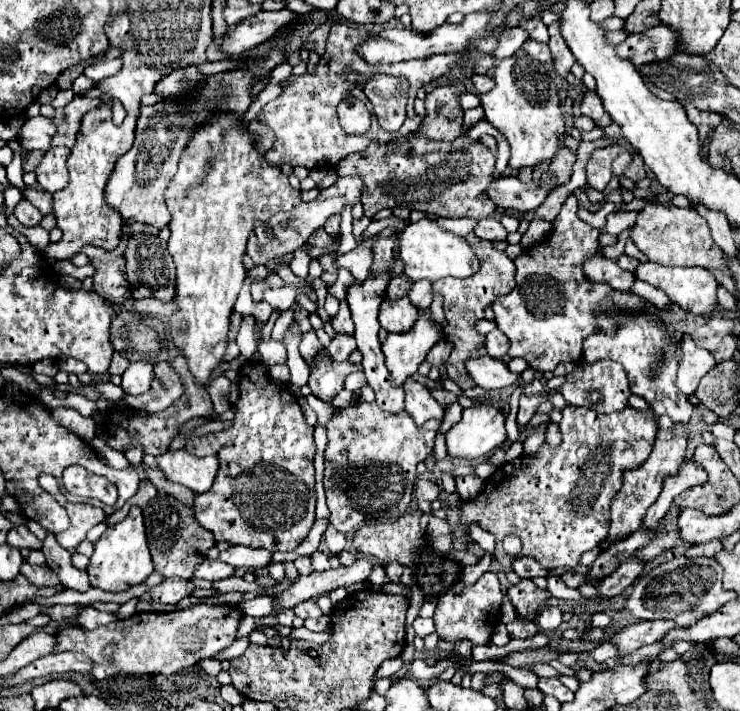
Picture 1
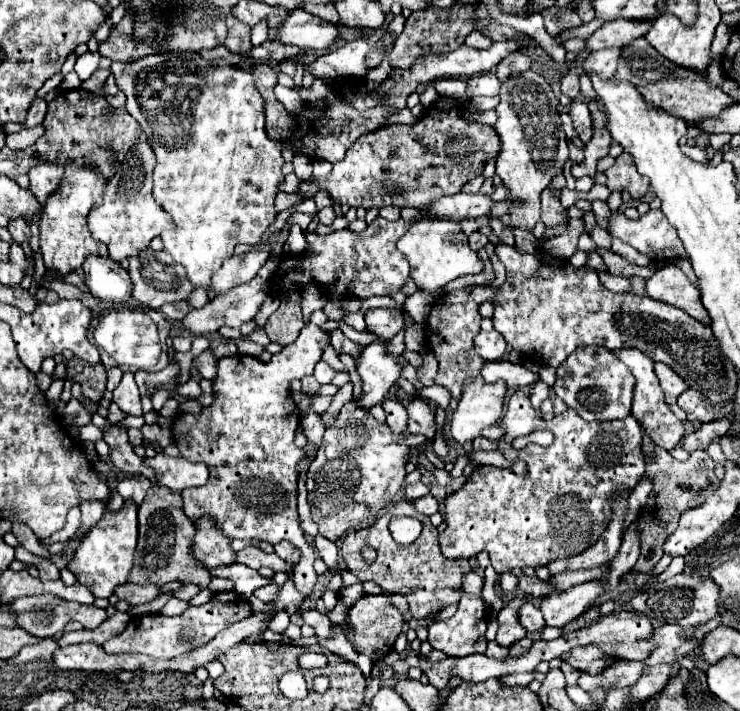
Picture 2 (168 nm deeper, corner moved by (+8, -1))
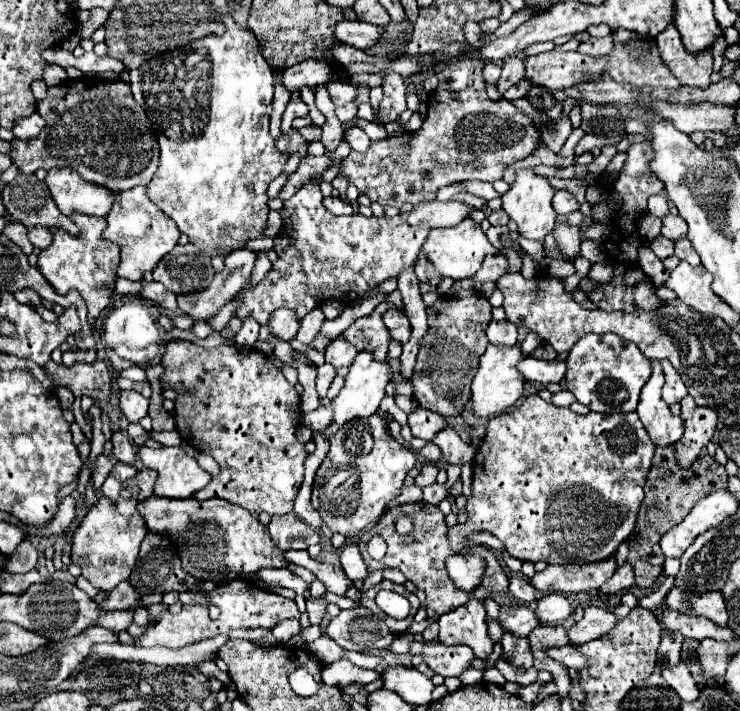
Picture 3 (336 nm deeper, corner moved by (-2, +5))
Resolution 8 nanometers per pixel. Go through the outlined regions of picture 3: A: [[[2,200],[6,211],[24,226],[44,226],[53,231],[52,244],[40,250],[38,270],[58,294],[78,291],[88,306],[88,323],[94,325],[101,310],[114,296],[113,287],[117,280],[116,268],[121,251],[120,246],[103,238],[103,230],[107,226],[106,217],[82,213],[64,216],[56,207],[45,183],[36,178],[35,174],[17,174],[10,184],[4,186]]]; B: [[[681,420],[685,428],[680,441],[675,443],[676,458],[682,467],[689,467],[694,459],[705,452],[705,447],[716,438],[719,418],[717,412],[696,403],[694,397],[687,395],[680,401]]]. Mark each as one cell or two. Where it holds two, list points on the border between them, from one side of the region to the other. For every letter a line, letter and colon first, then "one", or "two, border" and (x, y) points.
A: two, border (70, 217), (78, 229), (76, 233), (62, 228), (52, 230)
B: one

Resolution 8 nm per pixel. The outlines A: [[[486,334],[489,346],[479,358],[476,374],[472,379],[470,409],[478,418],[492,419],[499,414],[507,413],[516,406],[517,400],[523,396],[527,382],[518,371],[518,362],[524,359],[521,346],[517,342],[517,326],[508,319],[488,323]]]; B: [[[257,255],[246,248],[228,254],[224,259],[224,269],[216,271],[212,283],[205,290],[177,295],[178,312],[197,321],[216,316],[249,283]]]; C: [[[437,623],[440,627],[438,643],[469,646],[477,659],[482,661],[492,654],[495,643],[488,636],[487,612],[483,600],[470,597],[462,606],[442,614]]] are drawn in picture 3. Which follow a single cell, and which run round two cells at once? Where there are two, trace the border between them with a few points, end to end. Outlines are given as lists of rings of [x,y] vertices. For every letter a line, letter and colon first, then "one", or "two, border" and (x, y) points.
A: two, border (489, 344), (492, 343), (502, 347), (517, 344)
B: one
C: one

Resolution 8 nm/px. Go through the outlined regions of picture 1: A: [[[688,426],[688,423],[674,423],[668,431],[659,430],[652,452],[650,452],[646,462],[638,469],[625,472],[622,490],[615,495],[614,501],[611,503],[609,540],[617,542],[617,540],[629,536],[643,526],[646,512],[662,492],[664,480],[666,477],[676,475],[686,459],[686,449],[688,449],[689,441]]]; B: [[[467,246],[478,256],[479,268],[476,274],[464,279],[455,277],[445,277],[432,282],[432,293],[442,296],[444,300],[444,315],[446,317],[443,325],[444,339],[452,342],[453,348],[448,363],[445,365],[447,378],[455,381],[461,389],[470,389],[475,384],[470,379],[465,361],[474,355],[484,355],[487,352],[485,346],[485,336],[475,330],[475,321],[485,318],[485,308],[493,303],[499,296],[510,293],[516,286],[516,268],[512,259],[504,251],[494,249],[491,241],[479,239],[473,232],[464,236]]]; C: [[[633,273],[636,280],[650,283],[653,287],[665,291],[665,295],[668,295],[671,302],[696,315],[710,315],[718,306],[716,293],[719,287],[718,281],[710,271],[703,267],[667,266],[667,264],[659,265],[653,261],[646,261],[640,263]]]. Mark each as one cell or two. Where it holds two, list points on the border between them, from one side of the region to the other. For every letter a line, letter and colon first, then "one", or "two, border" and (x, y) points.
A: one
B: one
C: one

